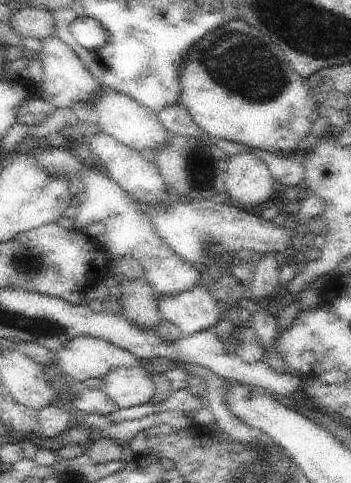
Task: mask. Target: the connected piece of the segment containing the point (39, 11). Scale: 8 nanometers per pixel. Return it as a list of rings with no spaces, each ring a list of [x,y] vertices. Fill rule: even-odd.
[[[20,7],[11,14],[11,25],[22,38],[44,40],[54,35],[55,22],[48,8]]]

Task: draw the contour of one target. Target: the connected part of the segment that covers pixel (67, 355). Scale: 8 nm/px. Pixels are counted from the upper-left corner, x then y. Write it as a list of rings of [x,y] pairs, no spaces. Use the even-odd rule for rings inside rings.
[[[80,335],[65,342],[56,355],[59,358],[59,368],[72,380],[81,383],[88,378],[101,379],[118,367],[140,365],[140,359],[129,350],[90,335]]]

